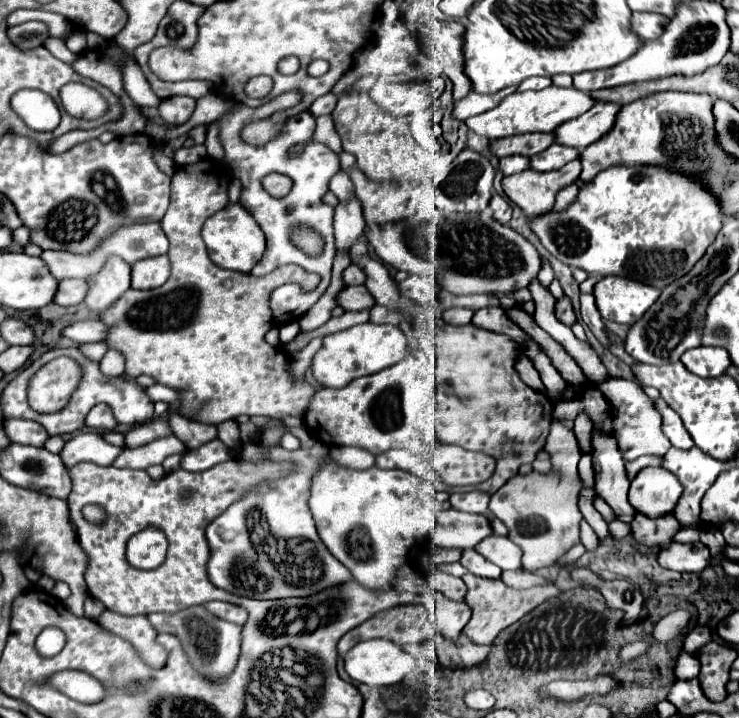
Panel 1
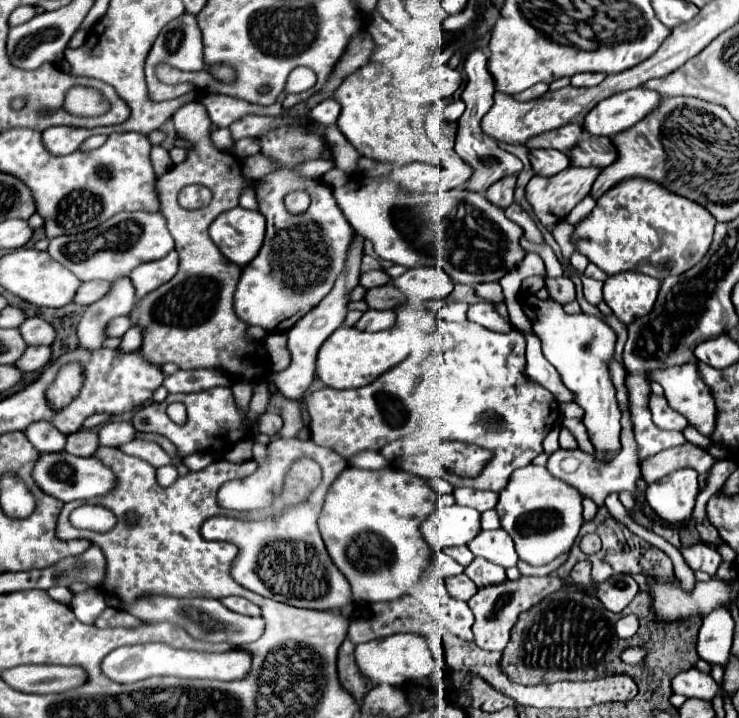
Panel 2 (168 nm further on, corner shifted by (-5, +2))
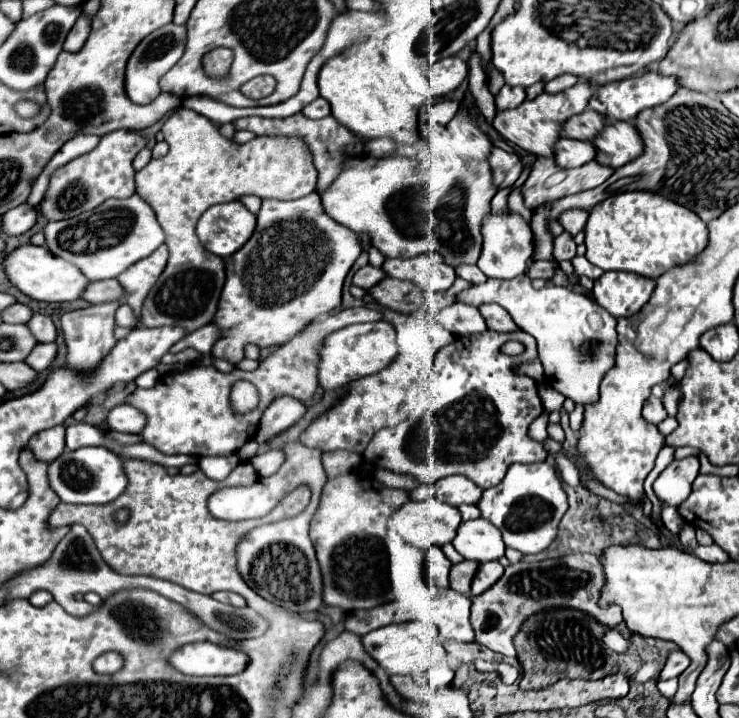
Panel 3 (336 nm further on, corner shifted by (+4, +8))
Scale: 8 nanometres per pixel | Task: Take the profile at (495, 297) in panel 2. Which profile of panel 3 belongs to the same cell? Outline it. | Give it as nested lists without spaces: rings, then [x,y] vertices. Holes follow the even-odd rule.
[[[462,265],[458,271],[456,271],[456,275],[458,277],[462,277],[462,279],[466,279],[468,283],[484,283],[488,277],[476,267],[476,265]]]

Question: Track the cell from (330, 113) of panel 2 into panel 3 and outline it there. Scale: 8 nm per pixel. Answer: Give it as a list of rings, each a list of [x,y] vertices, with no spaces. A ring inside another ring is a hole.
[[[318,97],[310,105],[306,105],[302,109],[302,113],[306,117],[310,117],[310,119],[322,119],[322,117],[328,117],[330,115],[330,105],[328,105],[328,101],[324,97]]]

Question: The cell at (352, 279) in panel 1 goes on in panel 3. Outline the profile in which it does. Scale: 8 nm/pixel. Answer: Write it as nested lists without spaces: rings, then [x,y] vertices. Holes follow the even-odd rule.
[[[366,265],[366,267],[362,267],[362,269],[358,269],[358,271],[354,273],[352,283],[368,291],[372,285],[376,285],[378,281],[382,281],[384,277],[386,277],[384,269],[376,269],[376,267],[372,267],[372,265]]]

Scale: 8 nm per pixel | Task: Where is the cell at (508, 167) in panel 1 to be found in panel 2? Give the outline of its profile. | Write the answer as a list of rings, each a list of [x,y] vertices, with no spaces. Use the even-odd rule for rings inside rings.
[[[533,149],[531,163],[537,175],[557,175],[571,167],[571,159],[567,153],[557,149]]]

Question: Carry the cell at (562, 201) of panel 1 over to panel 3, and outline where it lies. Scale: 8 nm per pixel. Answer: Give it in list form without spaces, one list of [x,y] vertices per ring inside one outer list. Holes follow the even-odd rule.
[[[564,231],[554,239],[554,259],[560,261],[570,261],[576,255],[576,243],[572,241],[572,235]]]

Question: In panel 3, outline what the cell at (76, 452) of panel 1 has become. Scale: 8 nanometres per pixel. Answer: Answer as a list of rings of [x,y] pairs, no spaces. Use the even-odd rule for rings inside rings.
[[[126,403],[114,407],[106,417],[108,429],[110,431],[122,431],[122,433],[140,433],[144,423],[146,423],[144,415]]]

